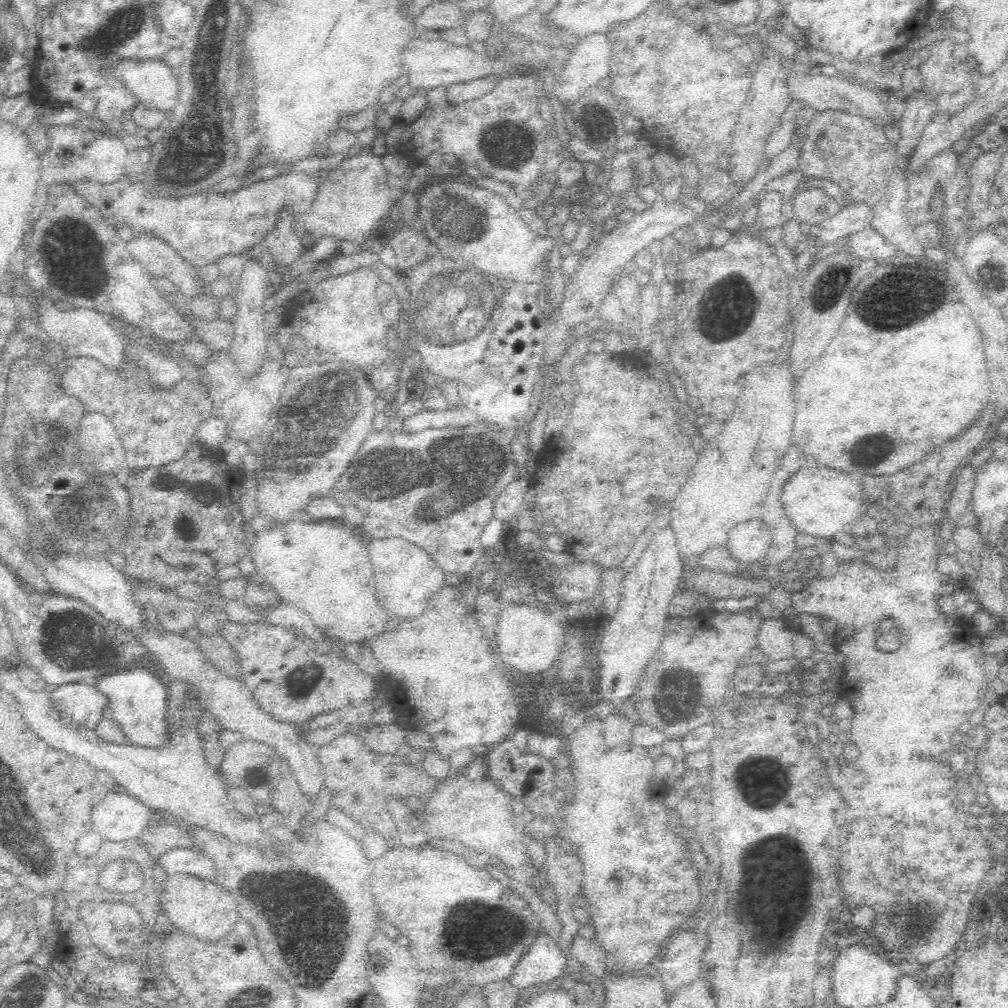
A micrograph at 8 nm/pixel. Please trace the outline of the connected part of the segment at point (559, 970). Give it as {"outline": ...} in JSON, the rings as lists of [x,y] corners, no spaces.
{"outline":[[[546,932],[540,934],[538,942],[516,966],[512,974],[512,984],[516,984],[518,988],[532,988],[562,980],[568,970],[568,958],[564,956],[560,947]]]}

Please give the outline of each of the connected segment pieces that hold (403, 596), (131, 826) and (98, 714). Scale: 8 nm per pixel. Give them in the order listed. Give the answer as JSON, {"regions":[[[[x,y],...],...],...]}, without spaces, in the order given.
{"regions":[[[[390,535],[384,538],[370,538],[368,550],[370,550],[370,560],[376,568],[376,580],[378,580],[376,594],[390,614],[404,616],[404,614],[420,612],[428,596],[438,592],[451,577],[428,549],[410,542],[406,537]]],[[[108,792],[90,812],[92,828],[106,840],[128,840],[138,836],[146,824],[148,808],[124,794]]],[[[73,682],[55,688],[50,697],[59,715],[94,730],[106,716],[110,716],[110,699],[93,683]]]]}

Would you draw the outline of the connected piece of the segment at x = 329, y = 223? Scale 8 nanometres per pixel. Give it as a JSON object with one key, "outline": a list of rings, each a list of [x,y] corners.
{"outline":[[[368,150],[366,154],[359,152],[358,156],[344,159],[332,174],[324,178],[318,198],[306,213],[292,220],[291,231],[300,241],[308,238],[316,241],[322,241],[322,238],[332,239],[336,245],[332,259],[348,256],[342,252],[344,242],[358,246],[358,253],[362,253],[364,248],[373,244],[376,235],[372,228],[380,224],[380,216],[388,217],[390,214],[390,202],[390,183],[383,159],[373,153],[368,154]]]}

